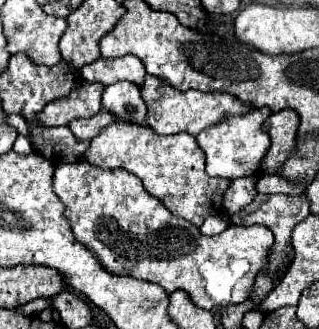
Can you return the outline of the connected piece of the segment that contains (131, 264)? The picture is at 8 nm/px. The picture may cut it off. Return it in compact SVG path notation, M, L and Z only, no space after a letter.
M88 161L56 165L54 191L60 197L60 201L66 205L64 217L70 221L76 241L86 249L94 251L98 261L108 273L134 275L136 279L156 283L168 295L172 295L176 289L182 289L188 293L190 301L196 307L208 311L216 307L222 309L226 305L236 305L250 297L254 279L266 267L268 249L274 243L272 231L268 231L262 225L252 225L252 227L230 225L220 235L206 237L200 233L198 227L194 227L186 219L172 215L156 197L144 191L138 177L134 177L124 169L104 171L96 165L90 165Z

